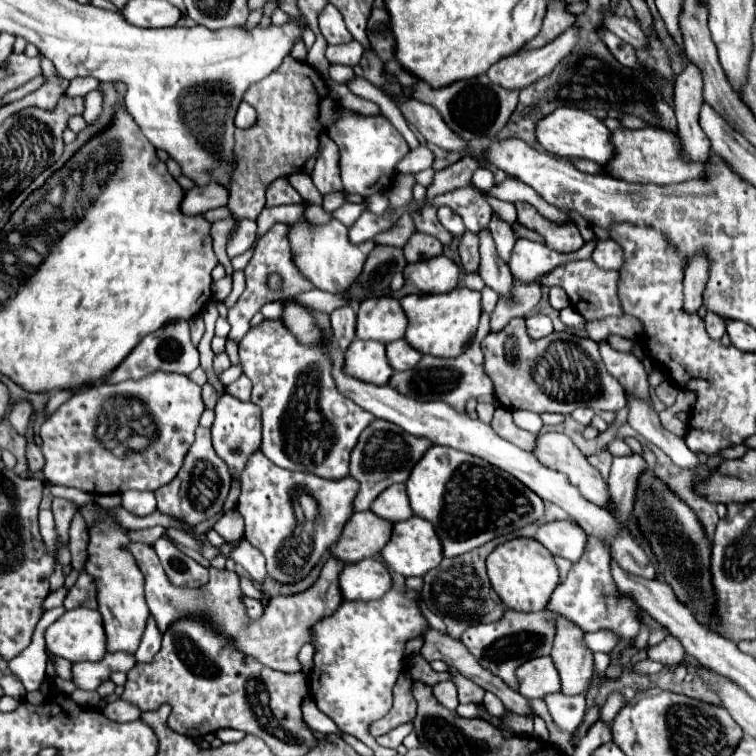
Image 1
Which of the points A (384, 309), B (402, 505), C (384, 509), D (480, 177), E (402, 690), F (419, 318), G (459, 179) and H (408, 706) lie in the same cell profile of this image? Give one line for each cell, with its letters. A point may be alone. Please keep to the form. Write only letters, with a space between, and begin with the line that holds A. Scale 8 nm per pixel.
A
B C
D
E H
F
G

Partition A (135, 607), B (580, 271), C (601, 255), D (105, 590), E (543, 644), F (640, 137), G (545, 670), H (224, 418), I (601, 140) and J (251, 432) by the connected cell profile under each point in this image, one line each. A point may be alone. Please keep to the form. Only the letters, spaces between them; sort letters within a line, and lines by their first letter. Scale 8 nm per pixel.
A D
B
C
E
F
G
H J
I

